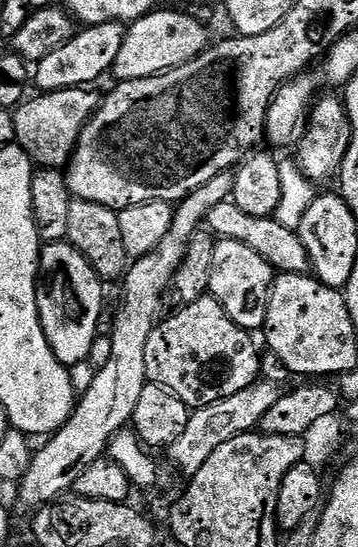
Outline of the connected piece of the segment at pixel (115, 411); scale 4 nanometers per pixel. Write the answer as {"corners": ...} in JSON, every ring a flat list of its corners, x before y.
{"corners":[[226,172,207,180,195,192,176,203,173,223,169,231,155,249,147,256,136,259,123,275,125,287,121,290,121,303,117,306,117,315,113,318,111,356,107,364,96,371,91,386,83,391,79,401,74,405,73,414,54,434,44,439,45,447,32,455,30,467,19,481,21,502,30,508,44,506,72,491,79,472,87,464,95,464,108,451,114,435,121,433,133,421,135,404,146,384,145,353,147,336,151,336,153,327,158,325,157,313,161,310,161,293,168,291,173,276,185,252,189,247,191,236,202,229,211,208,220,202,230,201,233,192,233,174]]}

